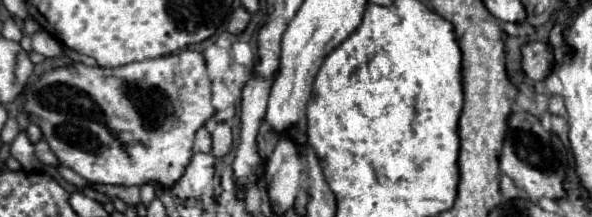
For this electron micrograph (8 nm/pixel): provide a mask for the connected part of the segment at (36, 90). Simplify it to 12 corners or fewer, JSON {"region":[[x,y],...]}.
{"region":[[203,55],[45,73],[25,113],[89,183],[171,187]]}

